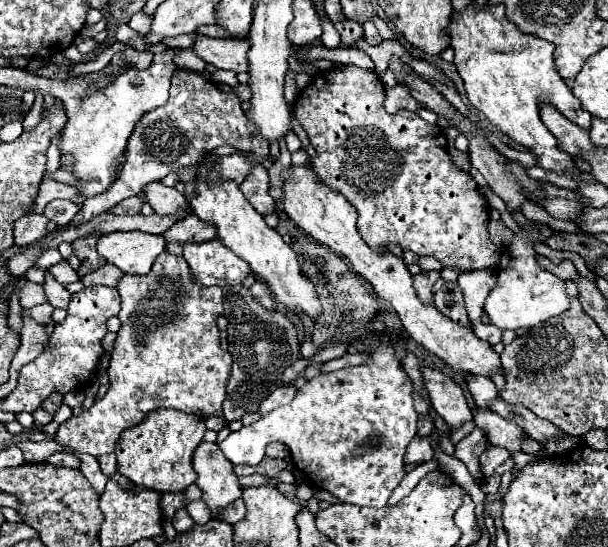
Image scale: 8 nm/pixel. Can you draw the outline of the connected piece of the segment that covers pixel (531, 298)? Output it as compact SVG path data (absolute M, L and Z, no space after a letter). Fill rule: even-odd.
M526 227L524 235L516 235L514 241L502 249L499 269L497 266L496 287L490 291L484 303L484 315L488 315L490 323L498 329L520 329L520 327L534 327L550 317L560 315L566 311L568 295L564 291L564 281L552 275L550 271L542 269L536 261L536 251L530 239L540 241L538 235Z

